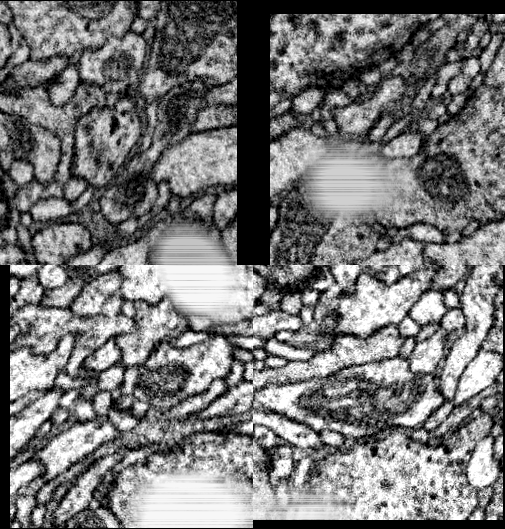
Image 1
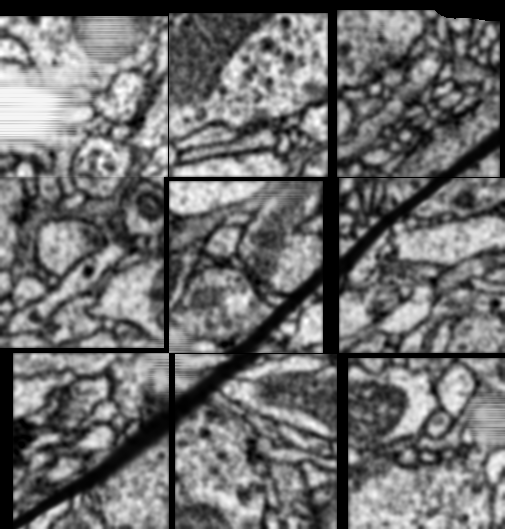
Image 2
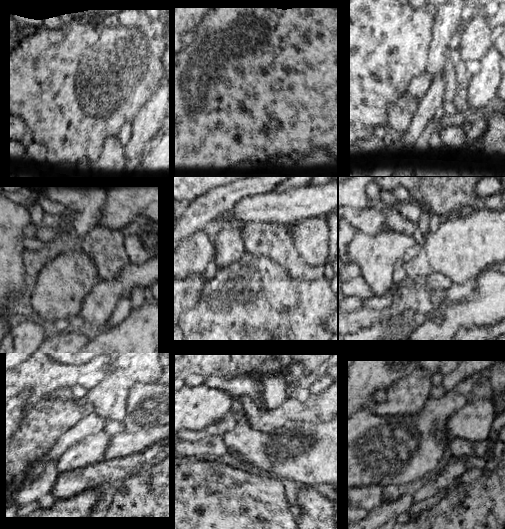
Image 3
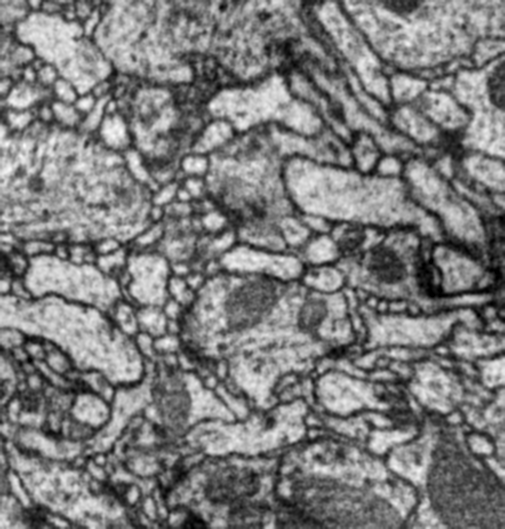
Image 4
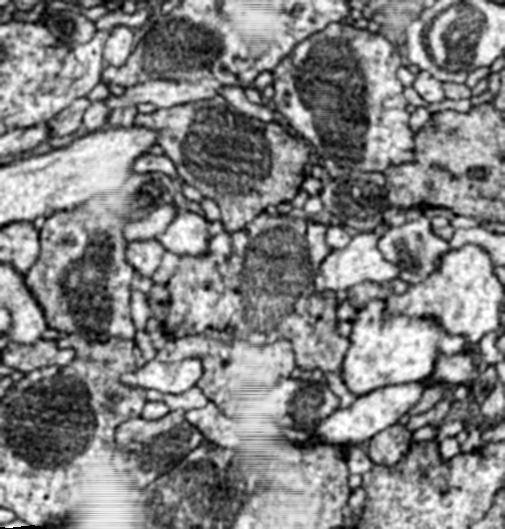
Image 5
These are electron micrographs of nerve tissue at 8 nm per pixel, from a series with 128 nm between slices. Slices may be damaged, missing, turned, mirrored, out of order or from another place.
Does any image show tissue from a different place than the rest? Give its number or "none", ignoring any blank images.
none

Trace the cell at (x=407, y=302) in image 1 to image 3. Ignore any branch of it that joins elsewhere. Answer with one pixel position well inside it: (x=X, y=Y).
(x=380, y=369)

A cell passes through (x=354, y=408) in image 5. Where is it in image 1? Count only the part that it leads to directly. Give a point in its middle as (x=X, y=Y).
(x=485, y=368)

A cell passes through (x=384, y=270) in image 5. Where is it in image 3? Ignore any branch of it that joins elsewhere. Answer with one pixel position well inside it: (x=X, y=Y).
(x=377, y=256)

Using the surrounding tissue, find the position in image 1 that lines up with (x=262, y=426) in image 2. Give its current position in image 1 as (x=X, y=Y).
(x=274, y=436)

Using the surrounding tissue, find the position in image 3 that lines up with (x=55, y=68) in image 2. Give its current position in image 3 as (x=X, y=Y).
(x=55, y=132)

